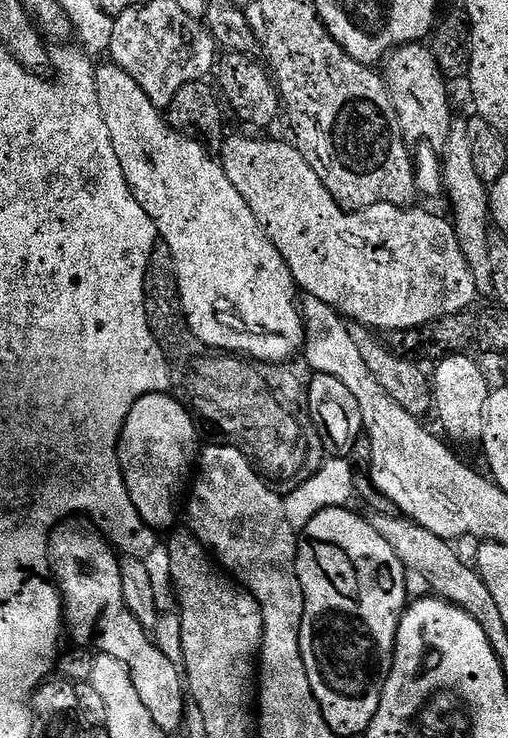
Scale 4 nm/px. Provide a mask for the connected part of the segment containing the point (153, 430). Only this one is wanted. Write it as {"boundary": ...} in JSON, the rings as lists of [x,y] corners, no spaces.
{"boundary":[[[150,392],[137,398],[124,420],[116,446],[120,473],[124,475],[132,504],[147,527],[149,524],[152,528],[160,528],[176,516],[176,503],[180,500],[184,479],[188,471],[189,476],[193,471],[202,448],[195,423],[193,413],[168,392]]]}

